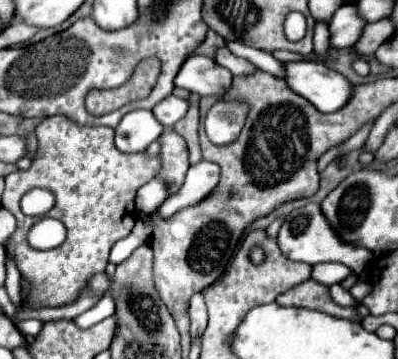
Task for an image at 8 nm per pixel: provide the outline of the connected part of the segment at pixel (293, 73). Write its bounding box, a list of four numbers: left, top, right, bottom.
[286,61,354,113]

